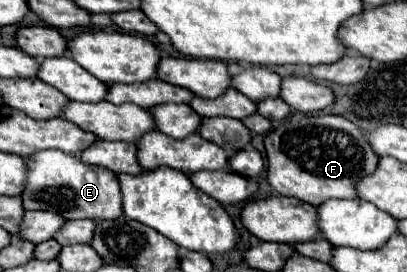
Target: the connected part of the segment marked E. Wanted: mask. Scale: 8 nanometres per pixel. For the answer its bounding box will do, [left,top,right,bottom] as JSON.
[23,150,123,220]

